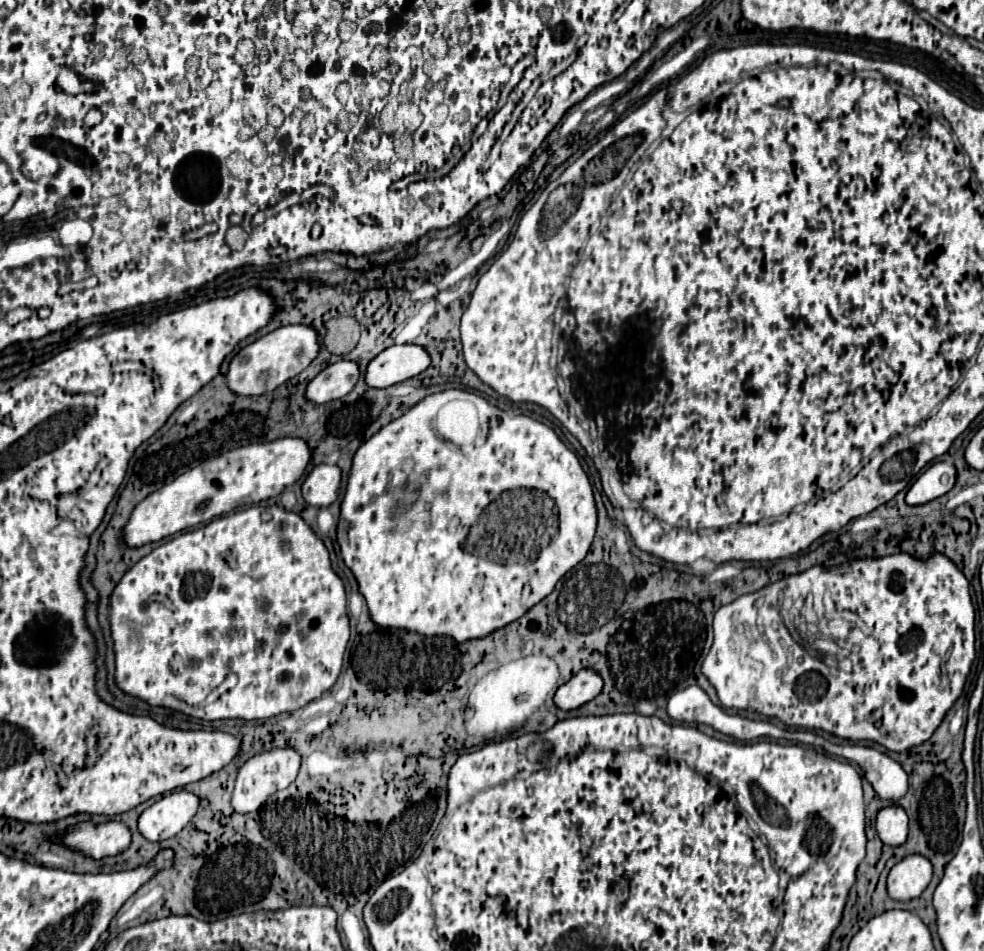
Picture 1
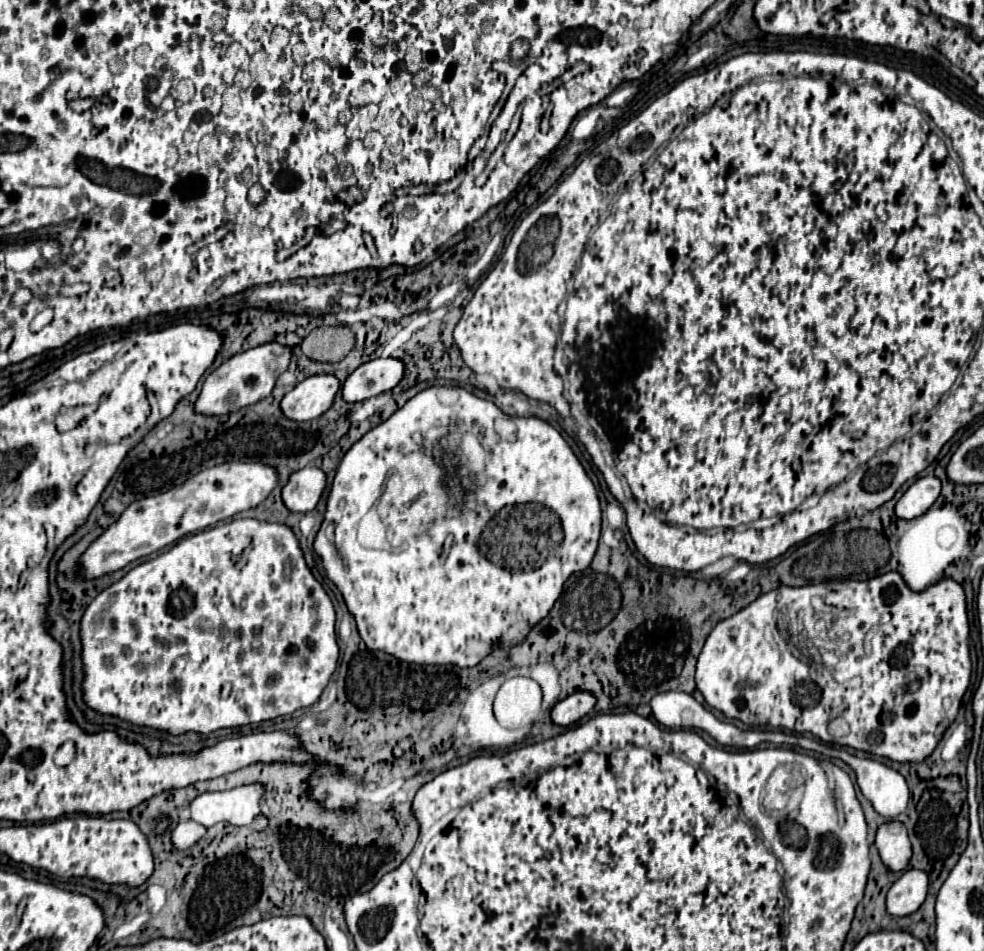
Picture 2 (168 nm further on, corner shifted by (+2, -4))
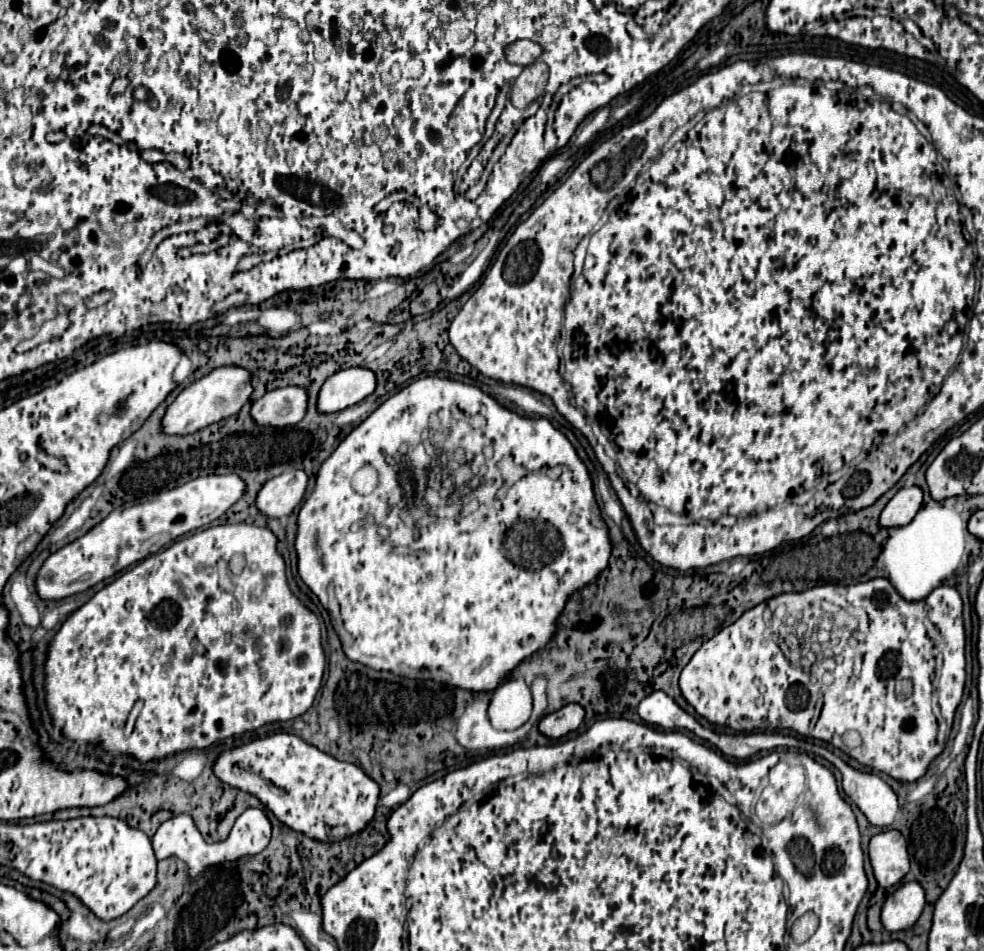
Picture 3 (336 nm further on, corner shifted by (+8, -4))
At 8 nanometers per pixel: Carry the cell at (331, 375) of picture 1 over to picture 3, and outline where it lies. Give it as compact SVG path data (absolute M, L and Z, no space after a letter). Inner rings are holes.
M300 386L278 388L256 400L250 408L250 416L256 426L294 426L306 414L306 400L306 390Z

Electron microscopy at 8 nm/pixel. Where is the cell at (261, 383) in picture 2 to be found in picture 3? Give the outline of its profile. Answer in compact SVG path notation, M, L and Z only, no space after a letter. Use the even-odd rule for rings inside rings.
M224 366L220 370L212 370L208 376L192 382L174 398L174 402L166 408L160 420L162 432L170 436L194 434L214 422L220 422L236 414L250 400L250 394L252 394L252 384L250 384L250 374L246 370L240 370L236 366Z

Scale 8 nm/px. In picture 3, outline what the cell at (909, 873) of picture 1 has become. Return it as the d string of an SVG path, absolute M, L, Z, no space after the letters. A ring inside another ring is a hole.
M918 882L902 884L892 896L886 898L882 908L882 924L888 932L908 930L916 924L924 910L924 890Z

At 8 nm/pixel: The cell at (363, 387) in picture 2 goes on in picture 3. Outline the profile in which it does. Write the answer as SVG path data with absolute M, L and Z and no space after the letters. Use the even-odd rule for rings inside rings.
M348 368L332 374L318 392L316 408L322 414L340 412L348 406L358 404L370 396L376 388L374 372L366 368Z

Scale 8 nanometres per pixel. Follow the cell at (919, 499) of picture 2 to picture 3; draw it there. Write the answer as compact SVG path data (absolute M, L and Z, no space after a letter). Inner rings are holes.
M918 486L902 488L882 510L880 526L884 528L906 526L916 516L916 510L920 510L920 506L922 506L922 490Z

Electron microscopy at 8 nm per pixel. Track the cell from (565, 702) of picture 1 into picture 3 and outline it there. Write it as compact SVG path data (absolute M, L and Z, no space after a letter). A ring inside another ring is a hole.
M568 704L564 708L560 708L558 712L552 712L548 716L544 716L538 724L538 730L552 740L558 740L562 736L566 736L568 732L574 732L584 718L584 708L576 706L576 704Z

